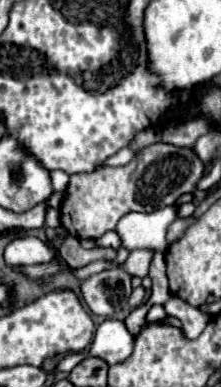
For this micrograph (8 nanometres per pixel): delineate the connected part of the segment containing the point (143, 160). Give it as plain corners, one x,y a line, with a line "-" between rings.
167,143
149,145
141,151
137,151
133,161
123,167
101,167
89,175
71,175
71,181
67,187
69,199
65,199
65,203
61,205
61,211
59,211
61,225
69,231
69,235
73,235
77,239
99,239
103,233
115,229
119,219
131,211
151,213
155,209
173,205
179,195
195,191
195,185
201,177
203,177
203,161
193,153
193,149
175,147
175,145
167,145

